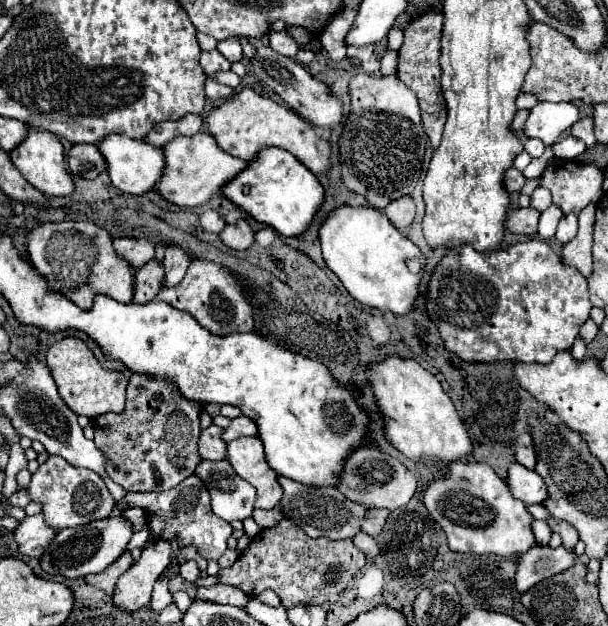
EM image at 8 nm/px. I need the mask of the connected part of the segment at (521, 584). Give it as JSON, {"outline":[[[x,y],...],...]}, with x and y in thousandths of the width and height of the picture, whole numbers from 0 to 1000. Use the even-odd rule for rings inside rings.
{"outline":[[[882,871],[878,877],[855,887],[855,899],[852,899],[852,912],[849,912],[849,941],[855,947],[865,947],[882,931],[895,928],[898,922],[918,919],[918,915],[944,906],[947,899],[964,903],[967,890],[947,887],[944,880],[938,880],[931,874],[908,877],[908,874]]]}

